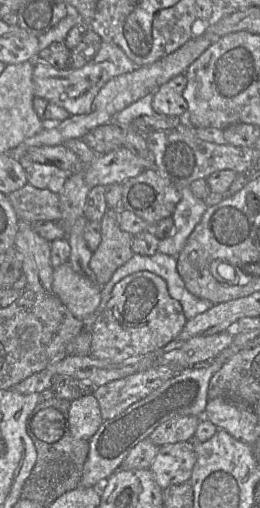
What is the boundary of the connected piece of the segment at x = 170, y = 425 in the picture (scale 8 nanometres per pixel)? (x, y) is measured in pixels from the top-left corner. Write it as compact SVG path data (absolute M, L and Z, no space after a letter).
M177 416L160 424L149 436L149 439L158 447L189 441L196 432L201 420L198 416Z

